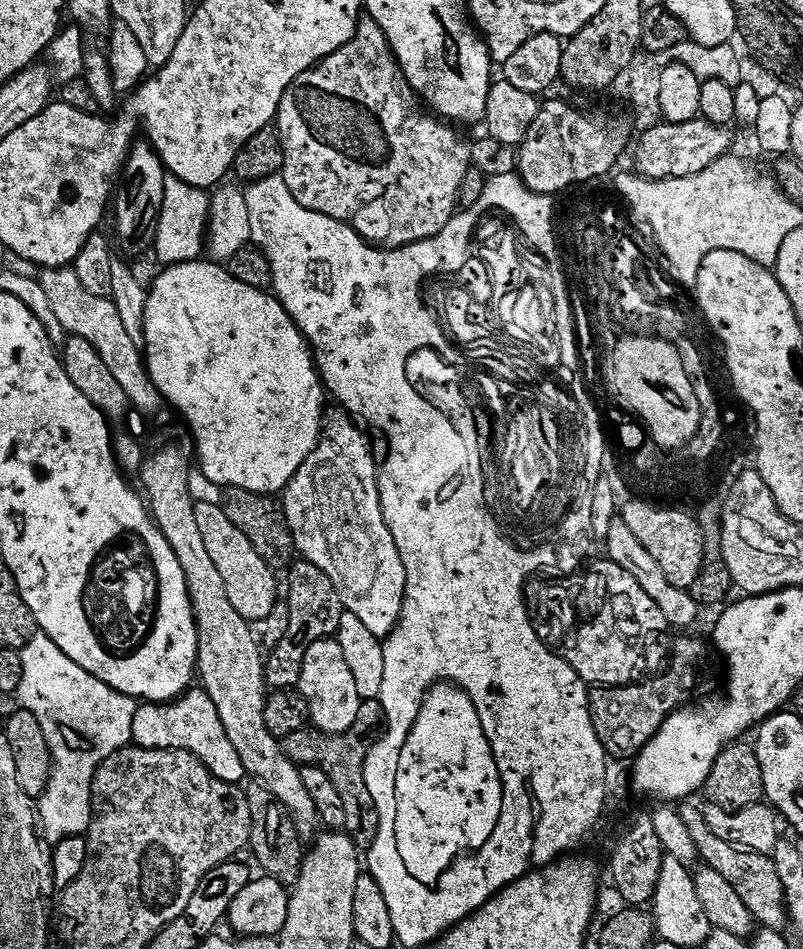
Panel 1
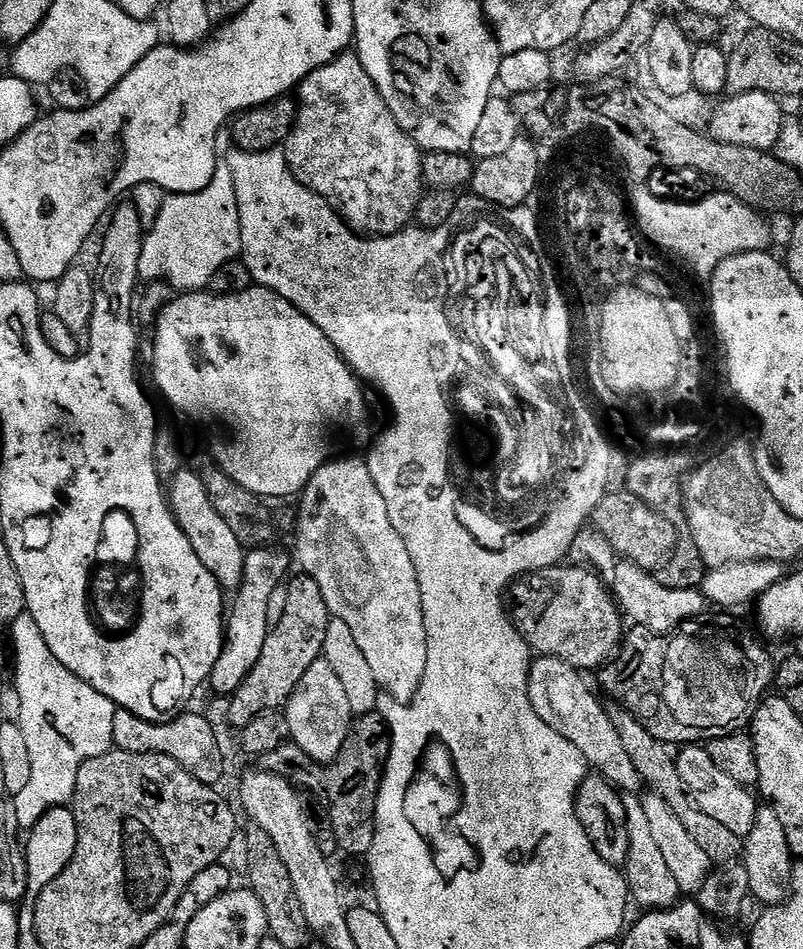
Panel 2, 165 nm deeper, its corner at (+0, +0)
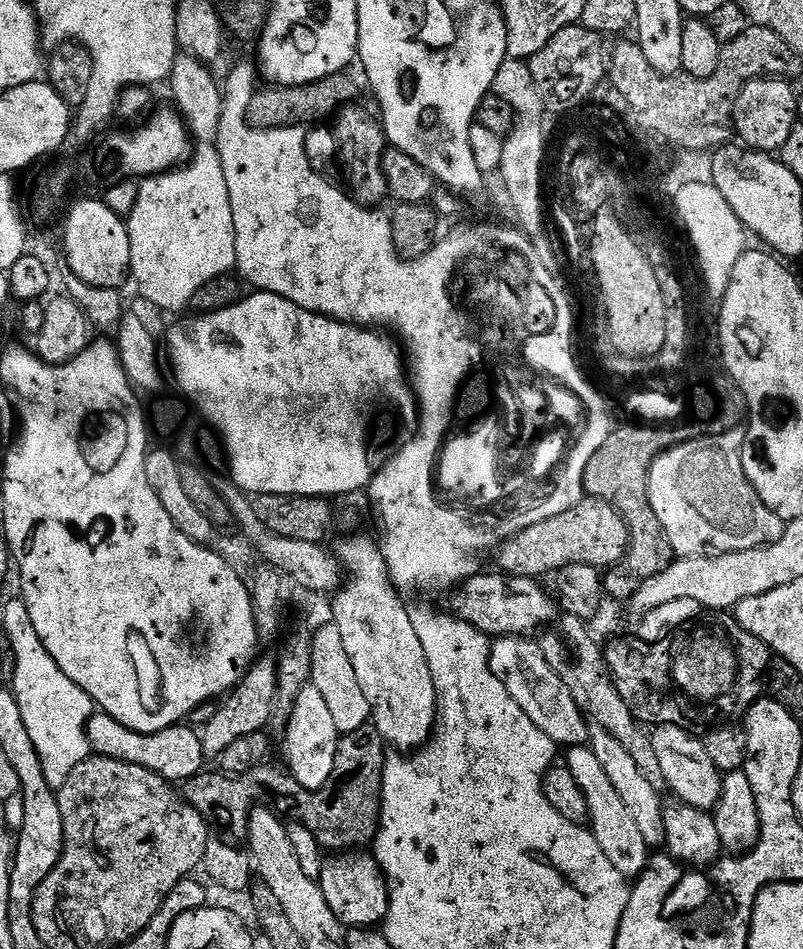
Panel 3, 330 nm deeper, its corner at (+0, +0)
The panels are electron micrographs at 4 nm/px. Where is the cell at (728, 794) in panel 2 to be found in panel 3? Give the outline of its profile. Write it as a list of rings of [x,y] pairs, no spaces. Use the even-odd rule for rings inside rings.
[[[661,724],[651,729],[650,735],[654,754],[658,754],[658,766],[662,766],[664,783],[670,789],[675,799],[683,804],[705,810],[715,809],[722,794],[724,785],[722,774],[714,766],[710,754],[706,754],[706,746],[698,735],[691,736],[687,727],[678,724]]]

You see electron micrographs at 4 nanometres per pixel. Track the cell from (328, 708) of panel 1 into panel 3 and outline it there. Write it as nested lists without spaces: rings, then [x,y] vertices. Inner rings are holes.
[[[311,686],[304,688],[302,694],[298,694],[287,720],[288,733],[284,736],[284,752],[288,755],[287,771],[296,779],[297,784],[304,787],[305,793],[317,792],[330,782],[336,747],[340,744],[342,734],[334,726],[334,717],[326,707],[322,693]]]

